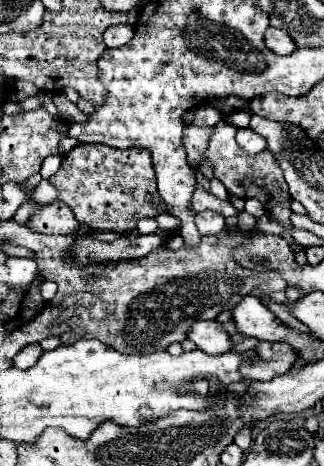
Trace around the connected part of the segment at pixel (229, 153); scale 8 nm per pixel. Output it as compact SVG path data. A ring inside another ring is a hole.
M221 120L217 126L211 128L211 140L209 140L209 148L203 154L203 160L205 162L209 160L213 164L213 176L225 184L229 194L235 194L241 198L257 198L261 200L261 204L271 216L275 216L283 224L289 224L291 196L289 196L289 190L285 190L285 180L283 180L279 163L269 150L265 149L251 158L241 154L235 142L235 128L229 122Z

